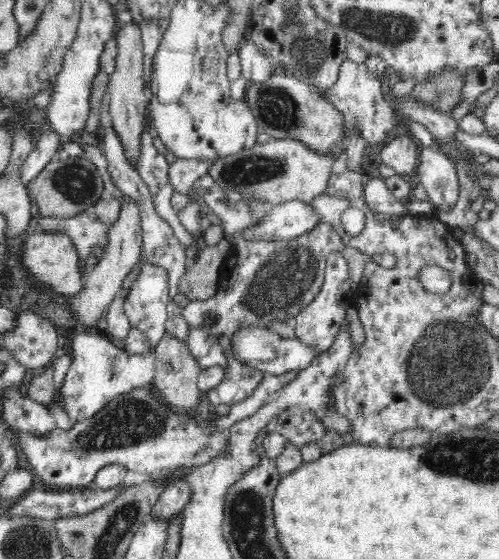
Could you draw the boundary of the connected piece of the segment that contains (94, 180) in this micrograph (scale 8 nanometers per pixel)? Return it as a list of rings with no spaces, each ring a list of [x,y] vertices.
[[[64,156],[50,159],[44,169],[27,183],[27,190],[42,216],[65,218],[86,211],[100,200],[103,183],[98,167],[91,160],[81,156]]]

